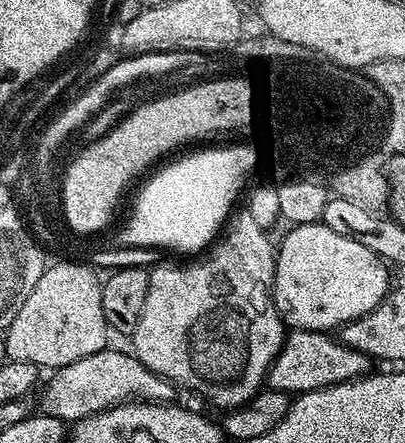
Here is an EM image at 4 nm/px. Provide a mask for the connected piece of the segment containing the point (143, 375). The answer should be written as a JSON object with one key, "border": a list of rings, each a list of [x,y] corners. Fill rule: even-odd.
{"border":[[[107,348],[92,356],[84,356],[84,360],[76,360],[67,366],[57,367],[54,374],[41,387],[41,413],[48,417],[56,417],[65,424],[79,422],[93,414],[111,410],[113,406],[122,406],[125,402],[157,402],[170,404],[175,401],[176,387],[167,378],[161,378],[140,361],[133,352],[126,354],[122,350]]]}

